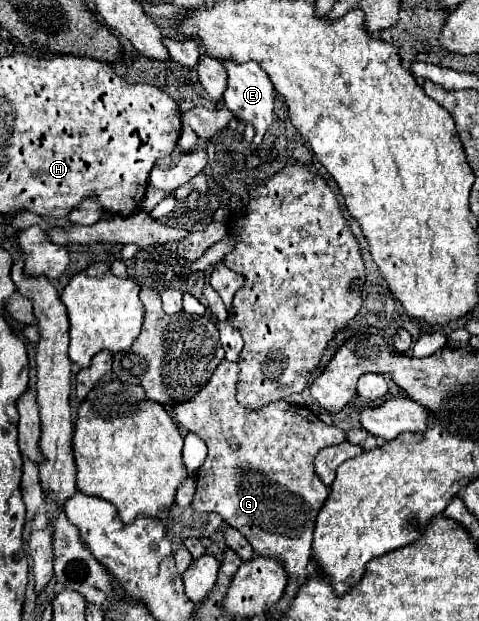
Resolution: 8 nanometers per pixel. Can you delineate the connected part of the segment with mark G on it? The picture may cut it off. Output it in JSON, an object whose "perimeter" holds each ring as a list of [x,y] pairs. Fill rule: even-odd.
{"perimeter":[[[222,361],[200,395],[174,407],[176,423],[200,435],[208,445],[206,463],[198,471],[192,509],[218,513],[248,539],[258,555],[278,559],[288,581],[304,585],[314,521],[328,497],[328,487],[314,471],[314,455],[328,445],[344,443],[346,433],[326,425],[306,407],[286,401],[276,401],[262,411],[246,411],[236,401],[238,371],[236,361]],[[258,413],[264,417],[258,419]]]}

